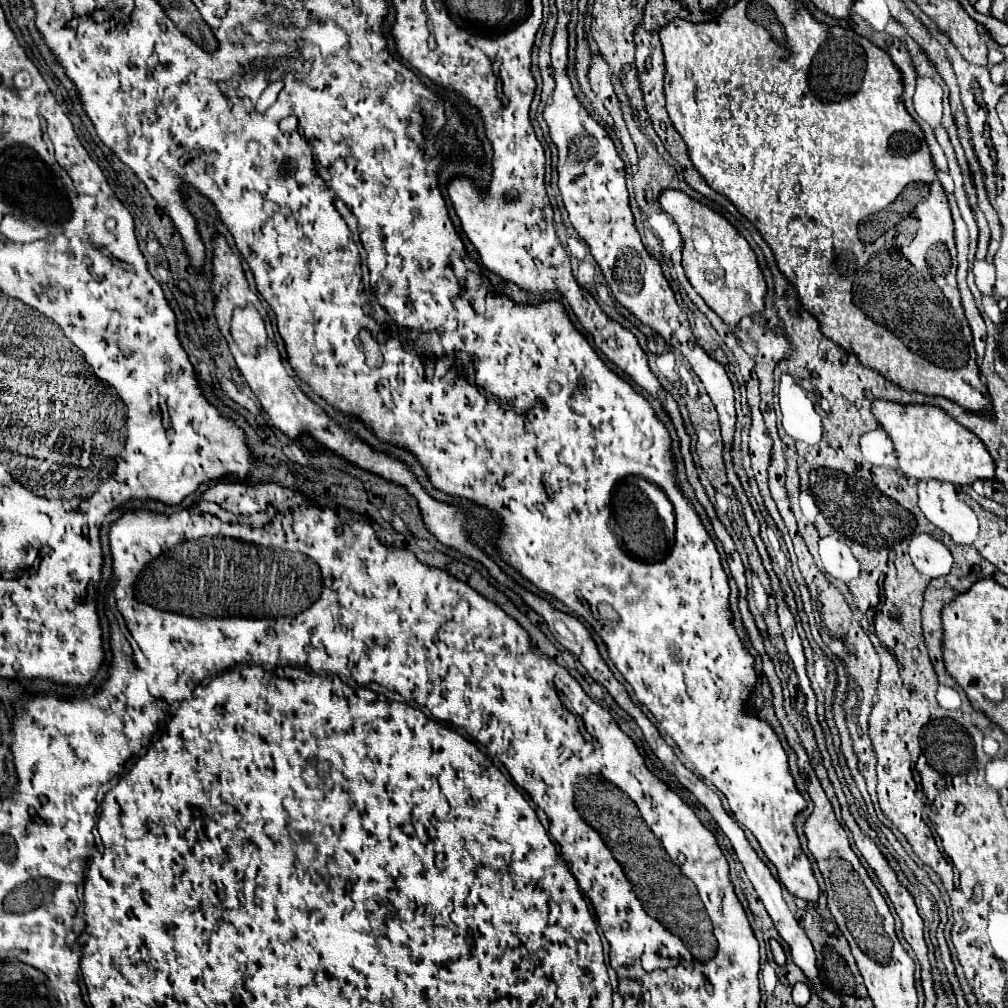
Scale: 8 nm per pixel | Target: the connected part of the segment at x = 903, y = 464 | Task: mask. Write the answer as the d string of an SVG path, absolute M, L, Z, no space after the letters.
M873 401L871 413L877 423L891 437L897 453L899 469L905 477L917 481L947 481L955 487L971 485L977 479L995 477L995 461L985 445L957 421L953 421L943 409L931 405L897 405L891 401Z

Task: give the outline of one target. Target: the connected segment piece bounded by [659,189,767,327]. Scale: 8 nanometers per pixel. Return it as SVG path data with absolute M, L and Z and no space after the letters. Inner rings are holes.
M665 189L659 195L659 205L679 227L683 239L685 275L693 289L707 301L707 305L731 327L735 327L743 317L761 313L767 285L759 271L753 249L737 233L737 229L723 215L691 199L679 189Z

